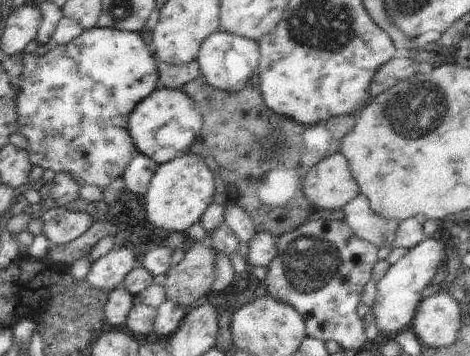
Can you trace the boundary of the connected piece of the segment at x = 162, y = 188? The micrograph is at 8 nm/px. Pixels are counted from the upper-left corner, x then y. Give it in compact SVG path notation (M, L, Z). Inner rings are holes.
M188 151L171 161L159 165L158 170L150 179L147 191L143 194L143 208L146 210L146 219L154 227L164 228L170 232L187 232L190 226L194 226L200 221L200 217L210 204L213 203L214 196L214 176L211 169L204 162L200 155Z

